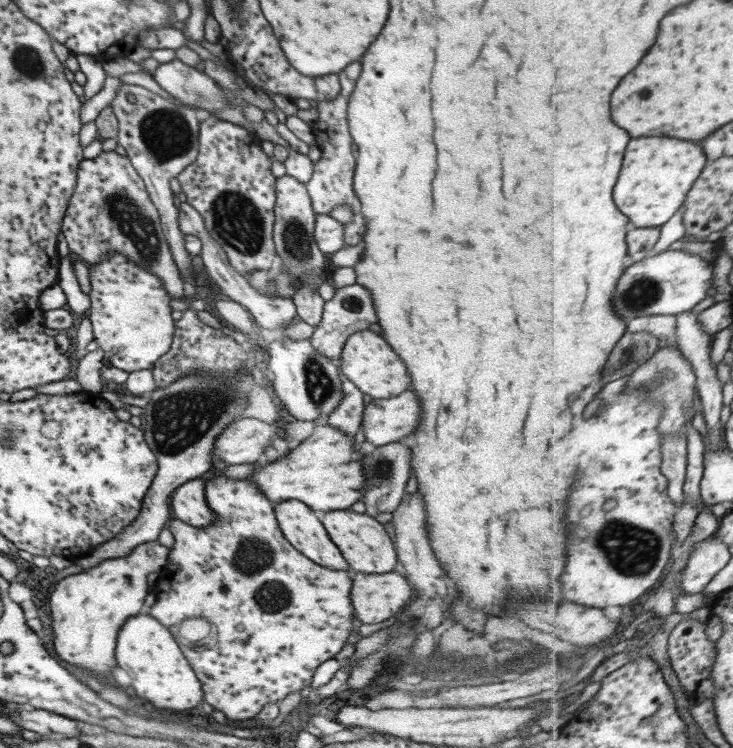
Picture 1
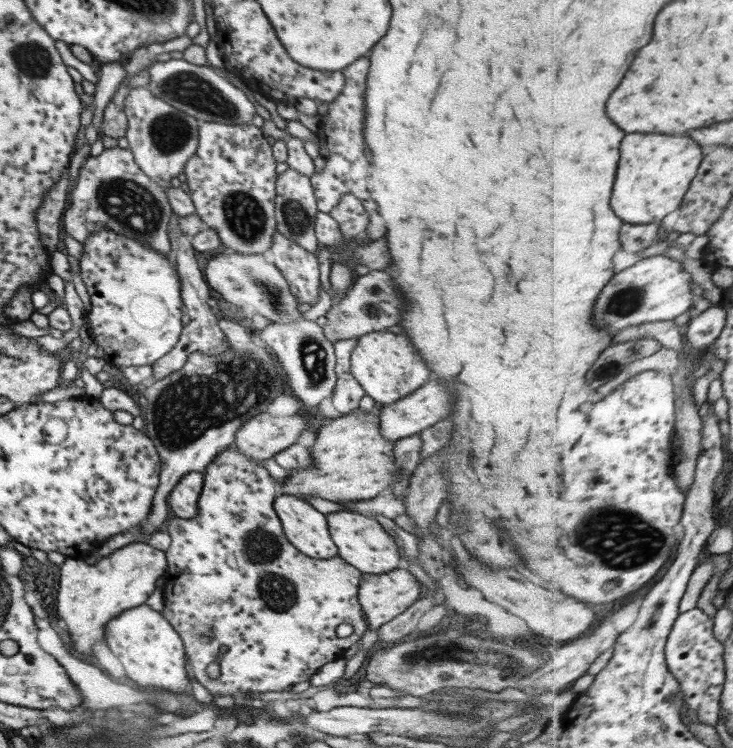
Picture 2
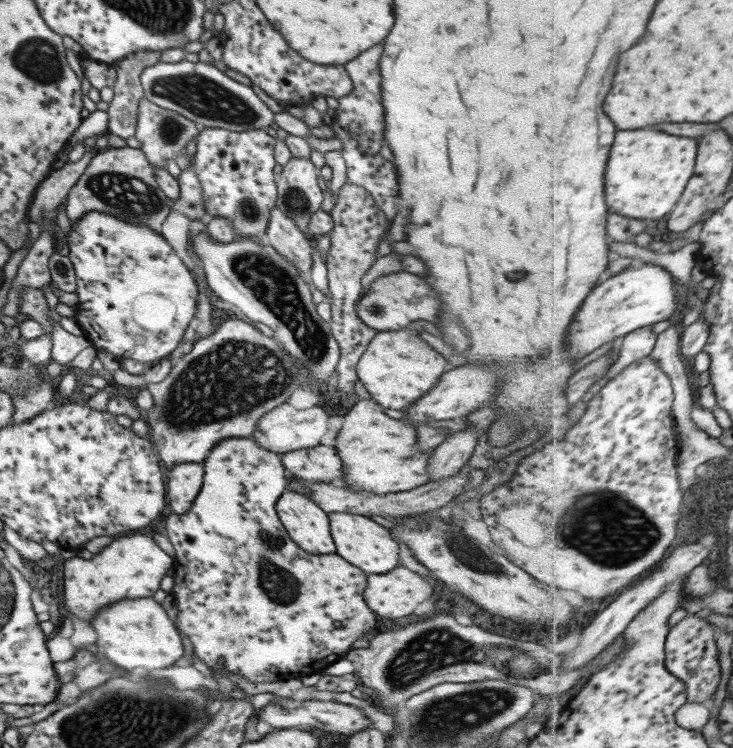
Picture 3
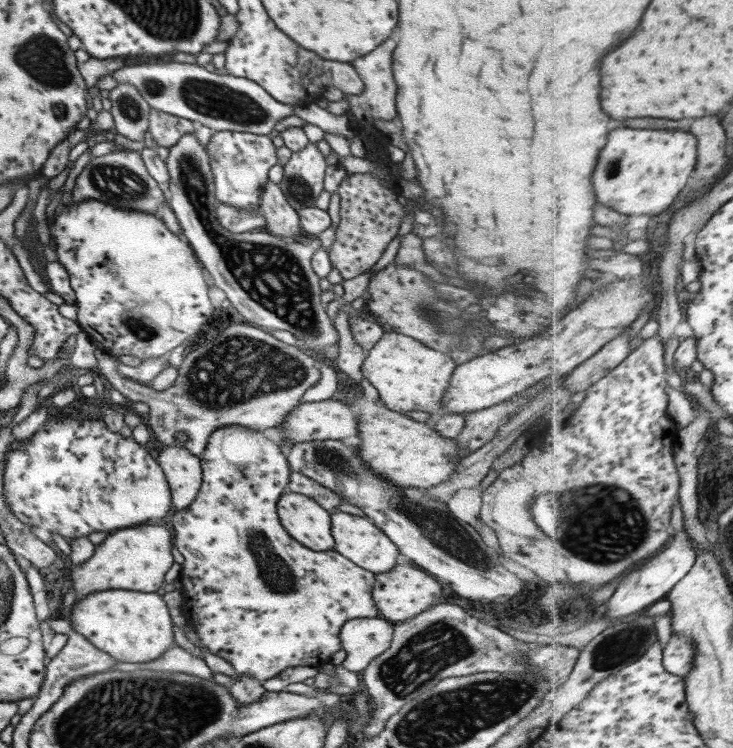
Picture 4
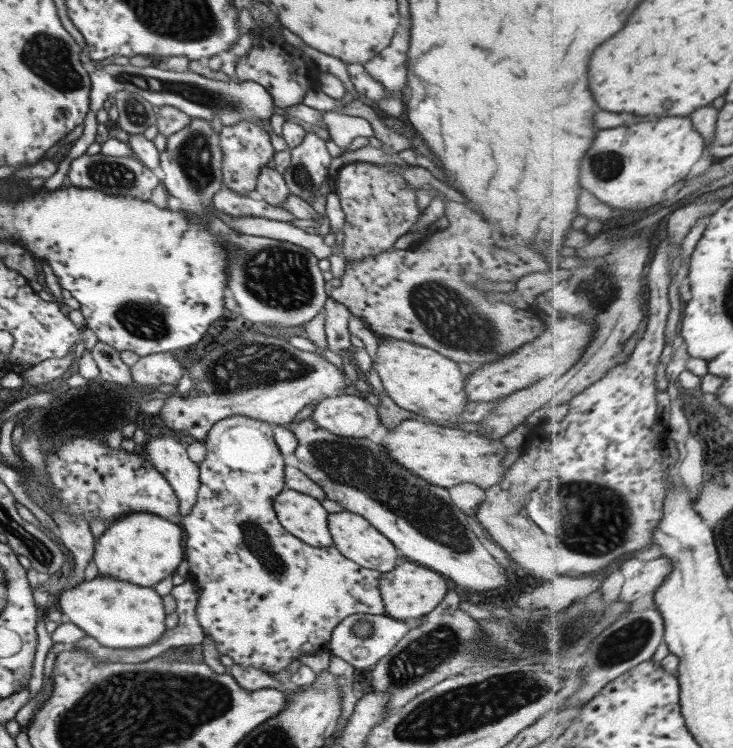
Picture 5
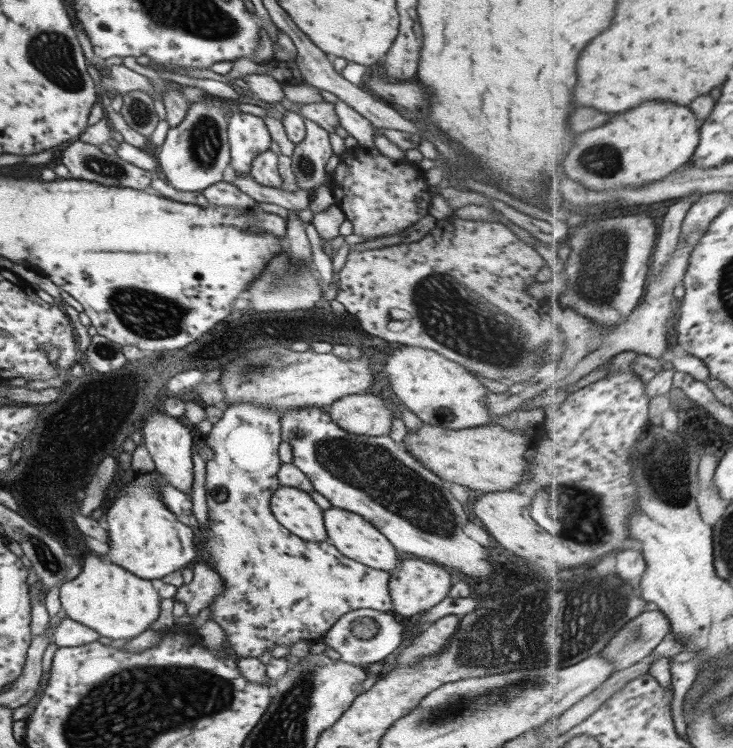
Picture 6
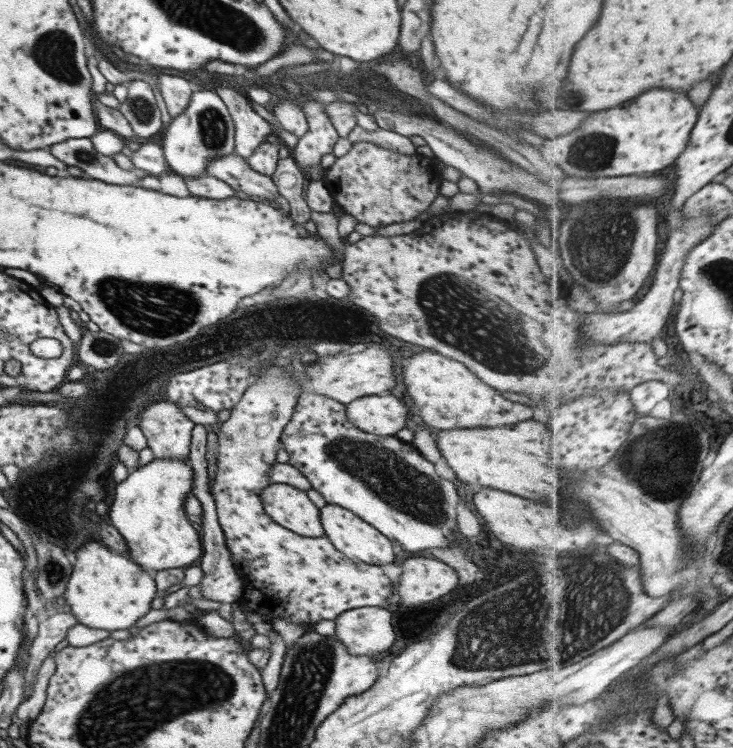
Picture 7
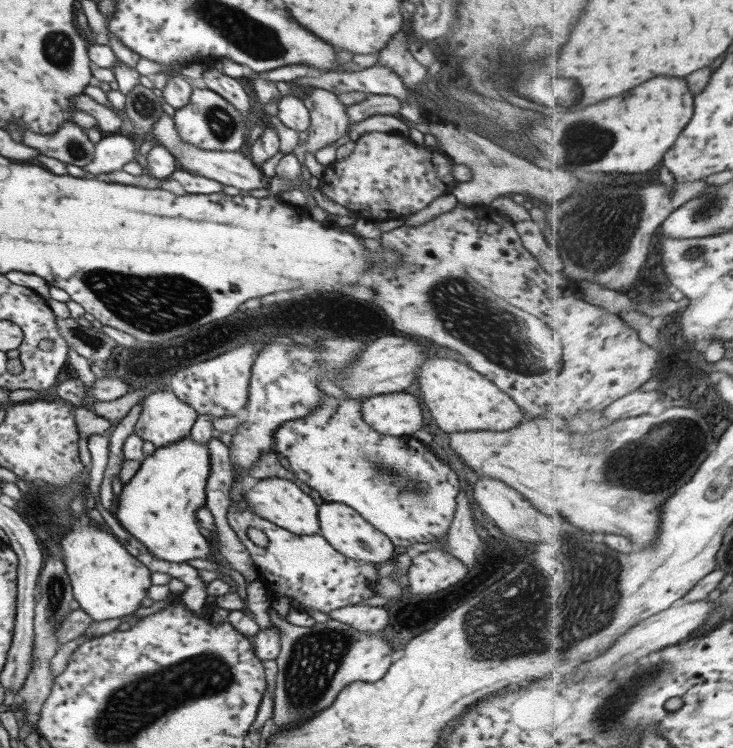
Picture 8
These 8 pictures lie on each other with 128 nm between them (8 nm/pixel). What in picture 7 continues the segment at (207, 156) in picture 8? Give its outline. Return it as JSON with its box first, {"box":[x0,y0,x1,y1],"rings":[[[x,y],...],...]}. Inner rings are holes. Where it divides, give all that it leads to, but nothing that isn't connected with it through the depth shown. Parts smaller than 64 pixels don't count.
{"box":[204,155,279,202],"rings":[[[239,155],[212,158],[204,170],[207,176],[222,180],[233,190],[239,190],[249,198],[270,202],[279,195],[271,177],[255,172]]]}

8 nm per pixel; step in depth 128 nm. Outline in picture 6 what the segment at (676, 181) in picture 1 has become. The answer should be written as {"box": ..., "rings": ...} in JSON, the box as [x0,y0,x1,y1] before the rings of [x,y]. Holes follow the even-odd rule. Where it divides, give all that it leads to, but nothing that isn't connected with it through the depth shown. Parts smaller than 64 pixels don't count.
{"box":[564,102,701,191],"rings":[[[645,102],[637,110],[617,114],[607,124],[577,135],[575,146],[565,157],[564,172],[593,191],[663,181],[695,157],[700,146],[700,129],[701,121],[687,106]]]}

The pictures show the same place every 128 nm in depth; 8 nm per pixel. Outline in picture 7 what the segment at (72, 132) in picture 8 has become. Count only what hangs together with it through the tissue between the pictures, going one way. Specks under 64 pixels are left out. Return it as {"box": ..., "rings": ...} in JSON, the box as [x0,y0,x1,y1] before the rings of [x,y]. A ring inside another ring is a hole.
{"box":[49,138,147,186],"rings":[[[70,138],[52,144],[49,152],[67,166],[75,166],[84,172],[84,177],[112,185],[139,186],[138,180],[147,175],[135,168],[123,170],[113,162],[112,157],[103,156],[93,148],[90,138]]]}

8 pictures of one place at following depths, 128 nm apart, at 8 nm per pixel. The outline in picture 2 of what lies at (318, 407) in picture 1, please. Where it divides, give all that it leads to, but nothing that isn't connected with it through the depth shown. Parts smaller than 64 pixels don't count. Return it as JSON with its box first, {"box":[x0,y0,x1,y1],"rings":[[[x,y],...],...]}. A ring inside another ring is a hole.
{"box":[201,253,336,408],"rings":[[[209,253],[201,258],[201,263],[206,283],[226,302],[237,308],[249,306],[253,312],[270,320],[258,336],[279,362],[289,392],[307,408],[317,406],[332,394],[336,381],[333,345],[315,321],[301,318],[302,312],[297,310],[300,302],[291,294],[284,276],[269,261],[267,254]]]}

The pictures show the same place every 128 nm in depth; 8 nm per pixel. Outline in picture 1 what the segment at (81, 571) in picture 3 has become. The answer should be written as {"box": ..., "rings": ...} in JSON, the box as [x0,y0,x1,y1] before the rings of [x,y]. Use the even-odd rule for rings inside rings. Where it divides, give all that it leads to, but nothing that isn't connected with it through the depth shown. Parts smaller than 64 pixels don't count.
{"box":[49,540,168,681],"rings":[[[157,540],[135,546],[124,557],[101,561],[90,569],[59,580],[49,596],[53,648],[61,660],[75,668],[95,672],[111,681],[110,667],[116,666],[114,646],[117,631],[127,617],[142,612],[149,574],[164,572],[168,548]]]}

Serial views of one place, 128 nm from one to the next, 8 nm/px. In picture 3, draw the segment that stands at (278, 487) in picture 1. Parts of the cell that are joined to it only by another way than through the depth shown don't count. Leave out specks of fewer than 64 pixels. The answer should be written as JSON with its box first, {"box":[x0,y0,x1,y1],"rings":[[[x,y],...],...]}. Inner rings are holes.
{"box":[331,397,429,495],"rings":[[[371,397],[359,399],[347,413],[342,416],[341,429],[337,431],[335,444],[331,448],[337,451],[337,458],[341,462],[343,472],[343,487],[353,492],[363,491],[375,495],[409,491],[429,481],[427,476],[428,452],[417,451],[415,444],[416,428],[405,424],[401,419],[389,418],[383,413],[383,407],[379,406]]]}

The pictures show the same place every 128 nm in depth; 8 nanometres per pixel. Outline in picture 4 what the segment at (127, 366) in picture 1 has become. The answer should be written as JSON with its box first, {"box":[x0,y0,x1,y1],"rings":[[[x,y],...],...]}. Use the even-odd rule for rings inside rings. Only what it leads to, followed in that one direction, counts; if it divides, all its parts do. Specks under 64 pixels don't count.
{"box":[48,199,213,359],"rings":[[[85,199],[76,203],[69,203],[54,210],[52,221],[48,224],[51,245],[56,251],[57,262],[67,272],[68,281],[71,290],[74,292],[77,324],[81,330],[92,340],[95,348],[103,349],[111,353],[115,358],[121,355],[133,355],[134,357],[143,359],[161,357],[169,354],[169,352],[182,344],[187,338],[195,336],[199,332],[199,328],[203,326],[203,322],[207,322],[207,318],[213,312],[213,306],[207,295],[207,287],[203,272],[197,265],[198,258],[193,250],[181,241],[174,232],[171,232],[162,220],[155,215],[131,209],[120,209],[113,205],[105,204],[100,200]]]}

